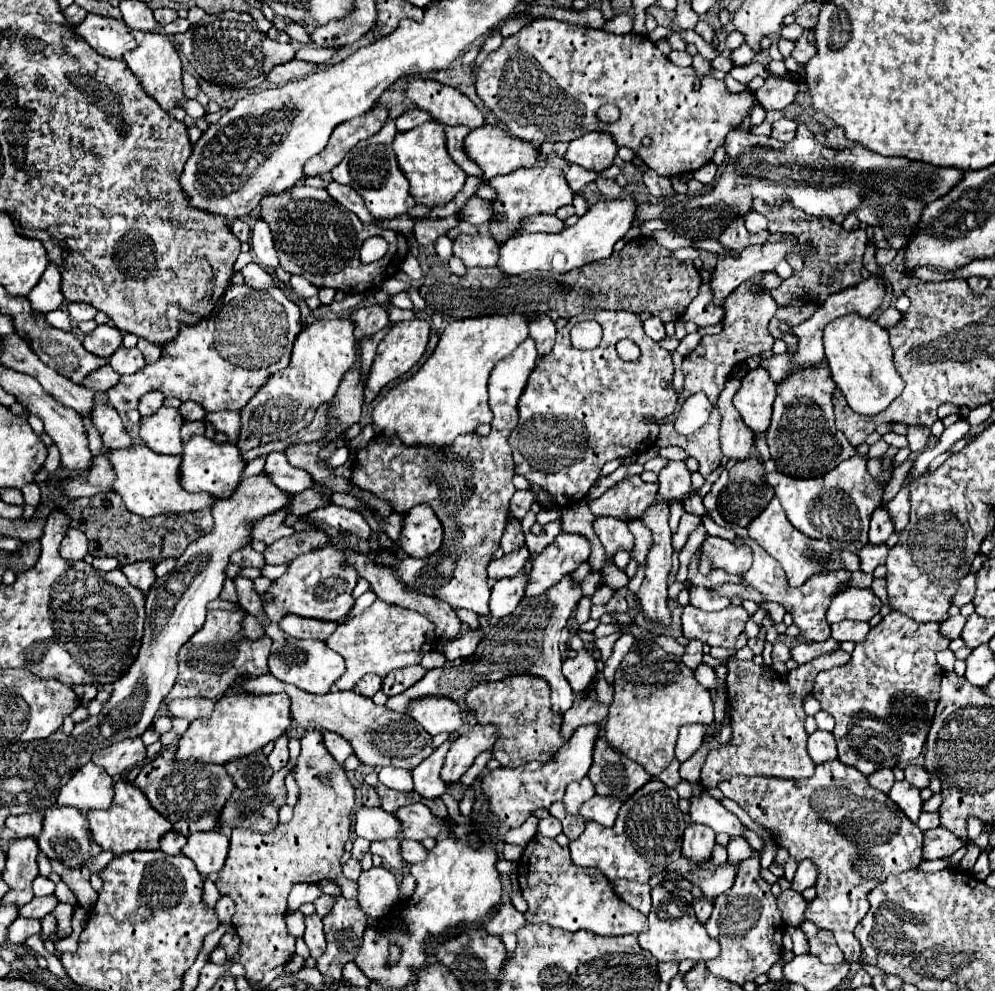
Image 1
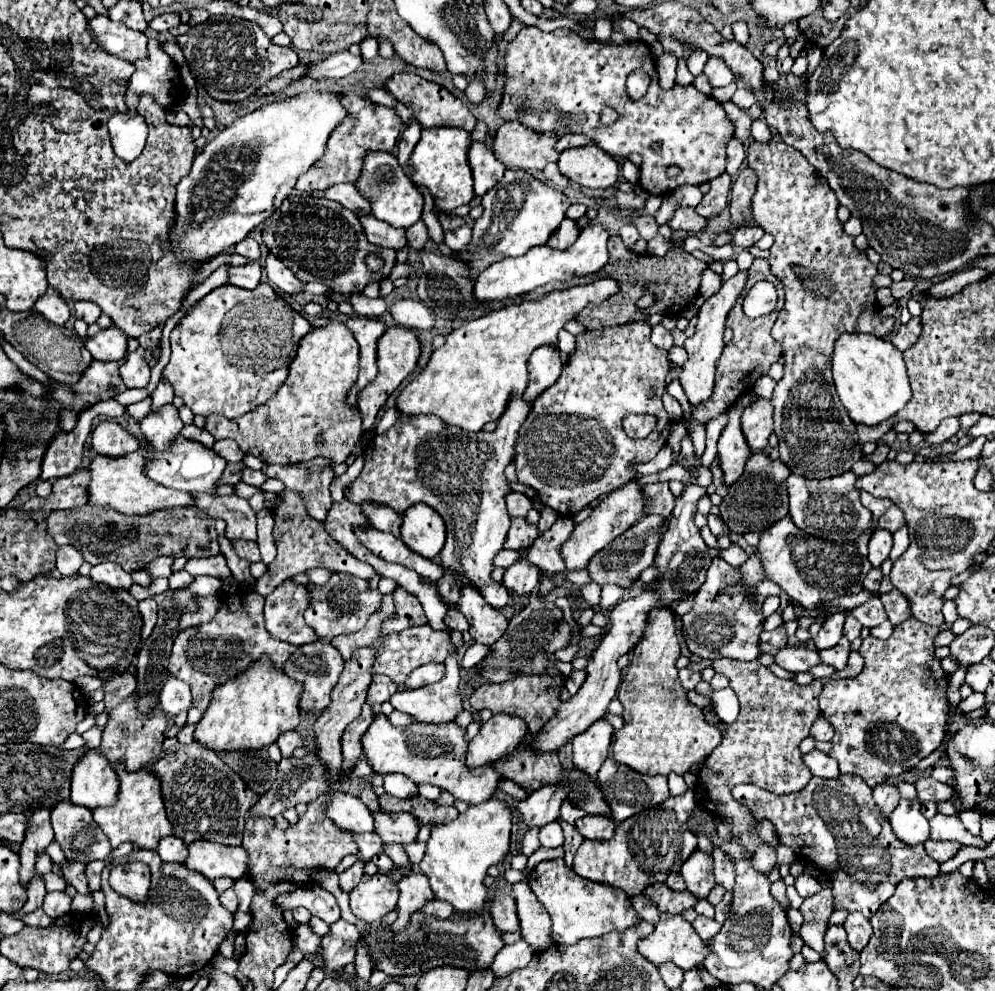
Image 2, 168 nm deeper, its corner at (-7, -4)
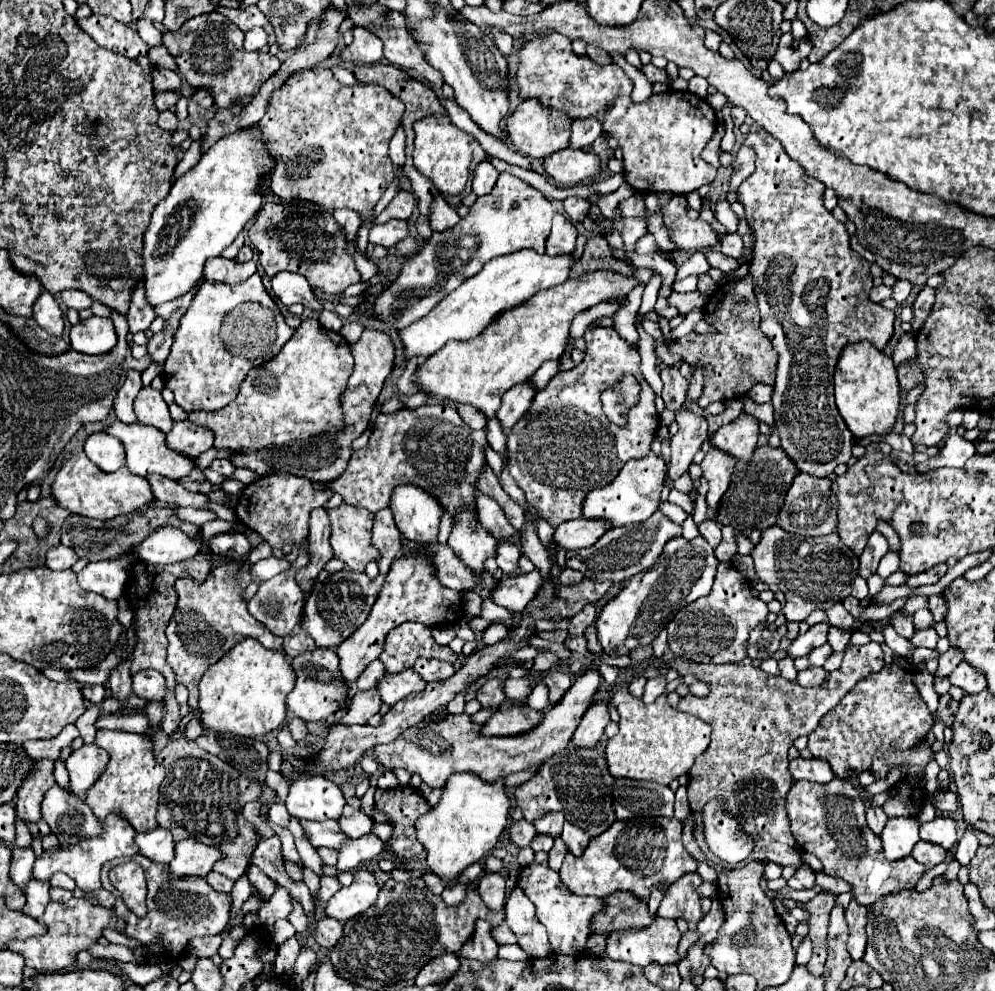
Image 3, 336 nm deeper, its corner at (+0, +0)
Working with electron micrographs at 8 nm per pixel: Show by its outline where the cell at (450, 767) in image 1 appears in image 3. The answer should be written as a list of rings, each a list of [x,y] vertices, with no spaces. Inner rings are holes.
[[[518,704],[510,708],[496,710],[490,720],[482,726],[482,736],[514,736],[528,732],[540,722],[542,714],[532,710],[528,704]]]

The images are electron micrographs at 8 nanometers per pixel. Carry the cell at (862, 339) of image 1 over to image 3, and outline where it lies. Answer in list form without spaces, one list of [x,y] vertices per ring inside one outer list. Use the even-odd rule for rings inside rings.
[[[868,340],[846,344],[836,364],[834,396],[836,406],[854,438],[890,432],[900,414],[900,388],[894,360]]]

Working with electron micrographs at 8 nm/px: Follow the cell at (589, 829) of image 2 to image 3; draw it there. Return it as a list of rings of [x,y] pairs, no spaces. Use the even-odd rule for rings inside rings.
[[[564,822],[564,830],[562,830],[562,840],[566,842],[568,850],[576,856],[580,856],[584,852],[584,848],[588,846],[590,842],[590,836],[588,832],[582,832],[582,828],[576,828],[574,824],[568,824]]]

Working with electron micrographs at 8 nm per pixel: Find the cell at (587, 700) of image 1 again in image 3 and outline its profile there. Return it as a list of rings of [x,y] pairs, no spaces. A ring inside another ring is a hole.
[[[524,818],[518,820],[518,822],[514,822],[514,826],[510,828],[510,840],[512,840],[516,846],[528,846],[534,836],[536,836],[534,822],[528,822],[528,820],[524,820]]]

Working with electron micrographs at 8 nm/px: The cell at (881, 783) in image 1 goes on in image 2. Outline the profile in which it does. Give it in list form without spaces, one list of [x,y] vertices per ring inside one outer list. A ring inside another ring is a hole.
[[[881,784],[879,788],[873,788],[873,798],[875,798],[875,804],[881,810],[881,816],[887,820],[899,804],[899,790],[897,790],[897,786]]]

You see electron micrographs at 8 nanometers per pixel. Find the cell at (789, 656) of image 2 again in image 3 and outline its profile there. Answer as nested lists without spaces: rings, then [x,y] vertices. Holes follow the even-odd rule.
[[[824,644],[824,646],[818,646],[816,650],[812,650],[808,654],[808,660],[812,666],[822,666],[830,654],[832,654],[832,648],[828,644]]]

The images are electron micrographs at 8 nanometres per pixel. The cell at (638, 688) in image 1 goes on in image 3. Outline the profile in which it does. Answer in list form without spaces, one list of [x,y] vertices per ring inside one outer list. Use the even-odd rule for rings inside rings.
[[[632,670],[630,678],[616,686],[612,694],[612,704],[620,712],[620,732],[606,742],[604,754],[612,776],[634,778],[634,780],[654,780],[658,784],[670,784],[670,780],[686,774],[694,760],[710,744],[710,726],[690,714],[672,708],[666,696],[658,696],[656,702],[644,704],[638,696],[632,696],[630,682],[636,676]]]

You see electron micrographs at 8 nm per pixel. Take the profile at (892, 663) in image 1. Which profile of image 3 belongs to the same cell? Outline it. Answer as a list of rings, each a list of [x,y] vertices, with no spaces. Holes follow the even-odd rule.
[[[894,654],[890,666],[860,680],[808,736],[808,750],[812,756],[826,760],[838,778],[856,780],[860,772],[870,768],[876,752],[890,756],[896,750],[912,750],[932,728],[934,718],[912,680],[914,670],[904,668],[896,656],[898,654]]]

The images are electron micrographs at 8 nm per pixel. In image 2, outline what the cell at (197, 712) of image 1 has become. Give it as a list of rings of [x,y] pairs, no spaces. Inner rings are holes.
[[[167,676],[163,688],[159,690],[159,706],[169,716],[177,716],[181,710],[189,710],[191,708],[189,684],[175,676]]]

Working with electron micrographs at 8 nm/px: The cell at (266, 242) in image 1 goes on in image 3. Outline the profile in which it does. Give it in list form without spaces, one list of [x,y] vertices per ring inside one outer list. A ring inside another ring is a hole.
[[[278,272],[278,276],[270,278],[272,282],[272,292],[278,296],[278,300],[286,306],[290,304],[304,304],[306,308],[312,310],[320,310],[322,306],[318,304],[316,296],[312,294],[312,288],[308,284],[308,280],[304,280],[304,276],[294,274],[294,272]]]

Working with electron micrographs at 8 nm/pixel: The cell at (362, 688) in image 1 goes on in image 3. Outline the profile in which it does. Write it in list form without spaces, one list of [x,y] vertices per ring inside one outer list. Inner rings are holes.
[[[374,660],[356,680],[356,688],[358,690],[374,690],[376,684],[380,682],[380,678],[384,678],[384,664],[380,660]]]

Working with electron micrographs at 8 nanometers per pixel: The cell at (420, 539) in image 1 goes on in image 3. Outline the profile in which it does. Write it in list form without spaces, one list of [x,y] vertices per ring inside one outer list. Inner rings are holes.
[[[412,484],[398,486],[392,492],[390,510],[394,514],[400,534],[406,540],[420,542],[420,544],[428,544],[436,540],[444,510],[424,490]]]

